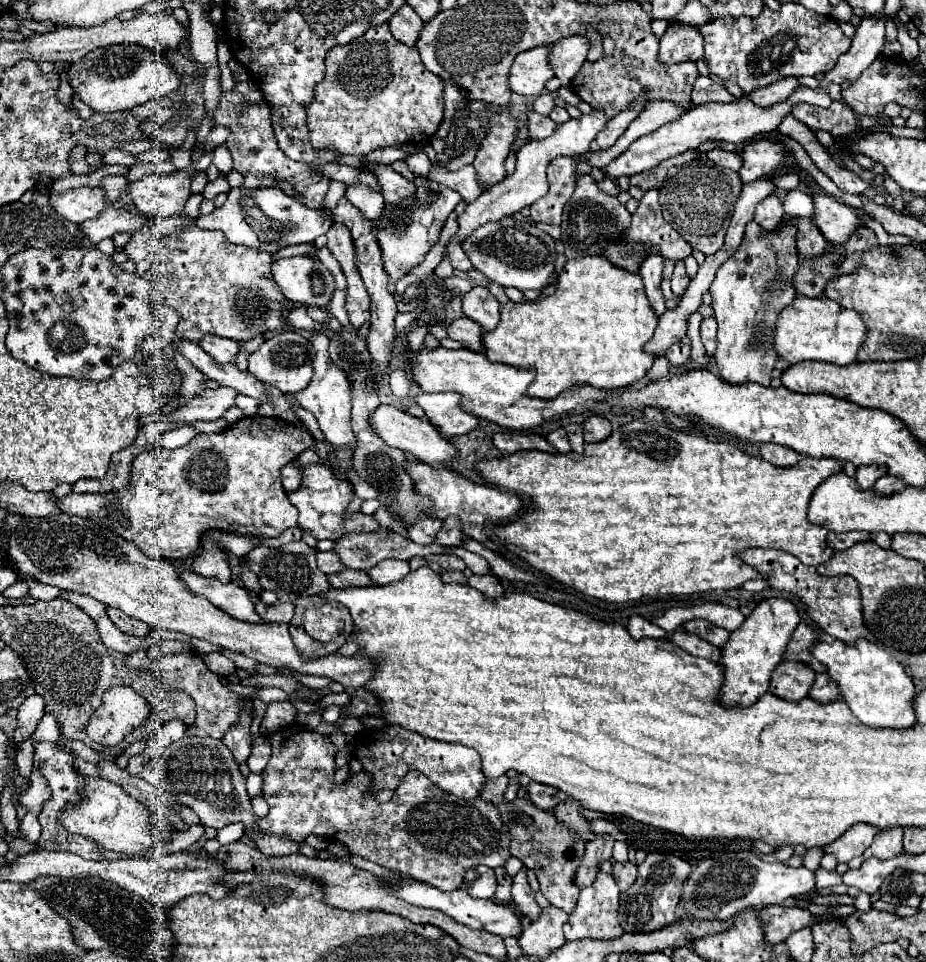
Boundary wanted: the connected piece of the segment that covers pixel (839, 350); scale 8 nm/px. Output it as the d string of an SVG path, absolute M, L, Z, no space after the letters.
M797 296L791 306L781 310L773 328L773 346L779 358L797 364L801 360L821 360L837 366L845 366L857 360L857 350L865 340L865 324L853 310L841 308L823 296L807 298Z

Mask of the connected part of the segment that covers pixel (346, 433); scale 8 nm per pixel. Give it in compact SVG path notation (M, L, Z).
M323 330L319 332L313 332L311 336L311 344L315 348L315 360L313 360L313 378L309 382L309 386L295 396L295 402L309 410L317 422L319 422L319 428L325 436L325 440L331 444L331 446L337 446L337 448L349 448L349 450L355 450L357 448L357 438L351 430L351 394L349 394L349 378L345 378L345 372L343 370L337 370L337 366L333 366L333 362L329 360L329 354L327 354L327 336Z

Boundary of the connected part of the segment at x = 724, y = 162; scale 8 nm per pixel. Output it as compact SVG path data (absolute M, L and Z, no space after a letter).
M719 148L707 152L707 158L709 158L711 162L723 166L723 168L733 170L733 172L739 172L739 168L743 166L743 160L741 160L739 154L735 154L735 152L727 152L727 150L719 150Z

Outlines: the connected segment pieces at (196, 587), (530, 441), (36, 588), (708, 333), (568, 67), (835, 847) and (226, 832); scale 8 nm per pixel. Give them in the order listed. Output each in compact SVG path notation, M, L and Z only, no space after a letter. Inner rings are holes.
M181 572L179 578L191 594L205 596L213 606L217 606L225 614L239 618L241 622L261 622L249 598L249 592L237 582L223 584L217 578L201 578L201 574L195 572Z
M499 432L493 436L493 444L503 454L513 454L517 450L541 450L541 452L557 452L545 436L539 434L517 434L517 432Z
M31 578L25 584L29 588L29 596L35 598L35 600L51 600L51 598L57 598L63 592L63 590L55 590L53 586L45 586L45 584L31 580Z
M703 318L703 322L701 322L701 340L703 340L703 346L705 346L707 354L715 352L715 344L717 344L715 334L717 334L715 318Z
M569 36L553 44L547 60L555 76L561 80L561 86L571 86L571 80L575 78L577 70L587 58L587 50L589 50L587 36Z
M855 824L851 826L841 838L837 838L835 842L823 846L825 854L833 854L837 858L837 862L849 862L855 856L861 856L865 852L865 848L871 846L871 840L875 838L879 830L873 826L865 826L865 824Z
M231 824L231 826L227 826L227 828L221 828L221 830L219 830L217 840L219 840L221 844L229 844L229 842L239 840L239 838L243 836L243 832L245 832L245 828L243 828L241 824Z

